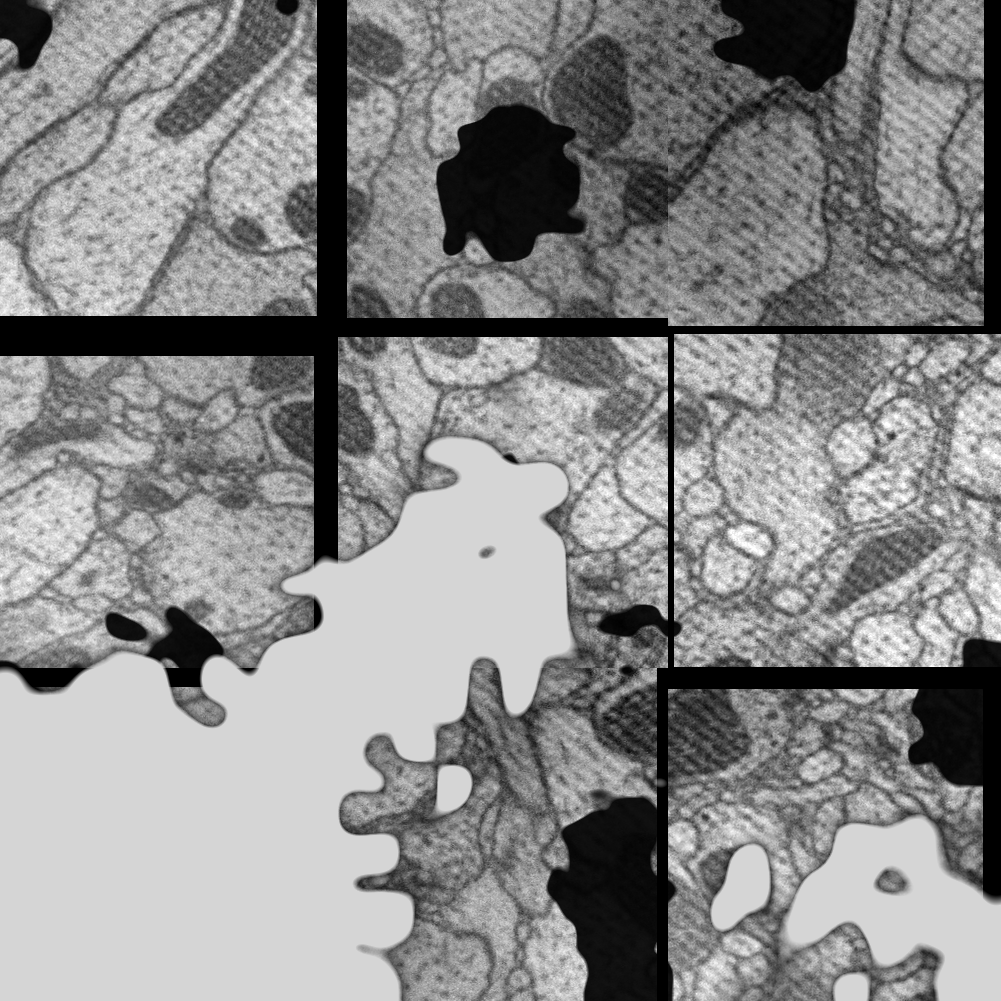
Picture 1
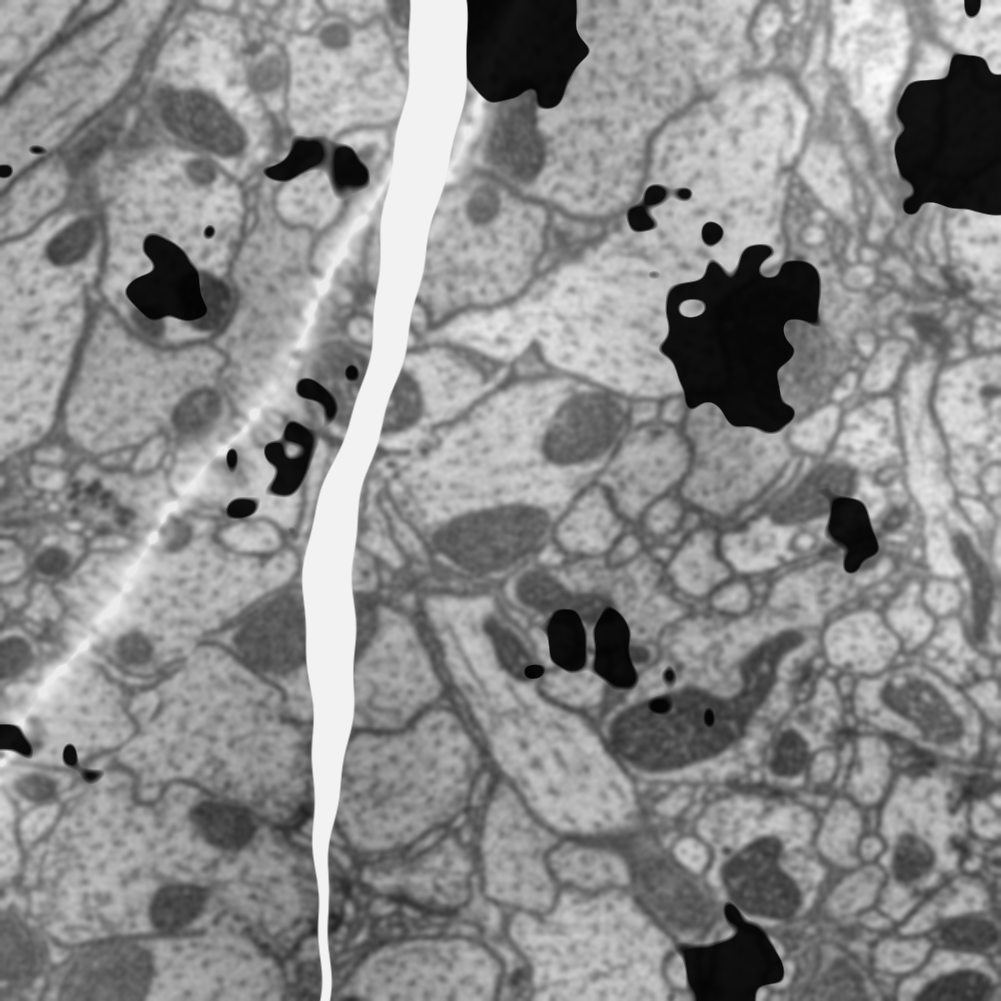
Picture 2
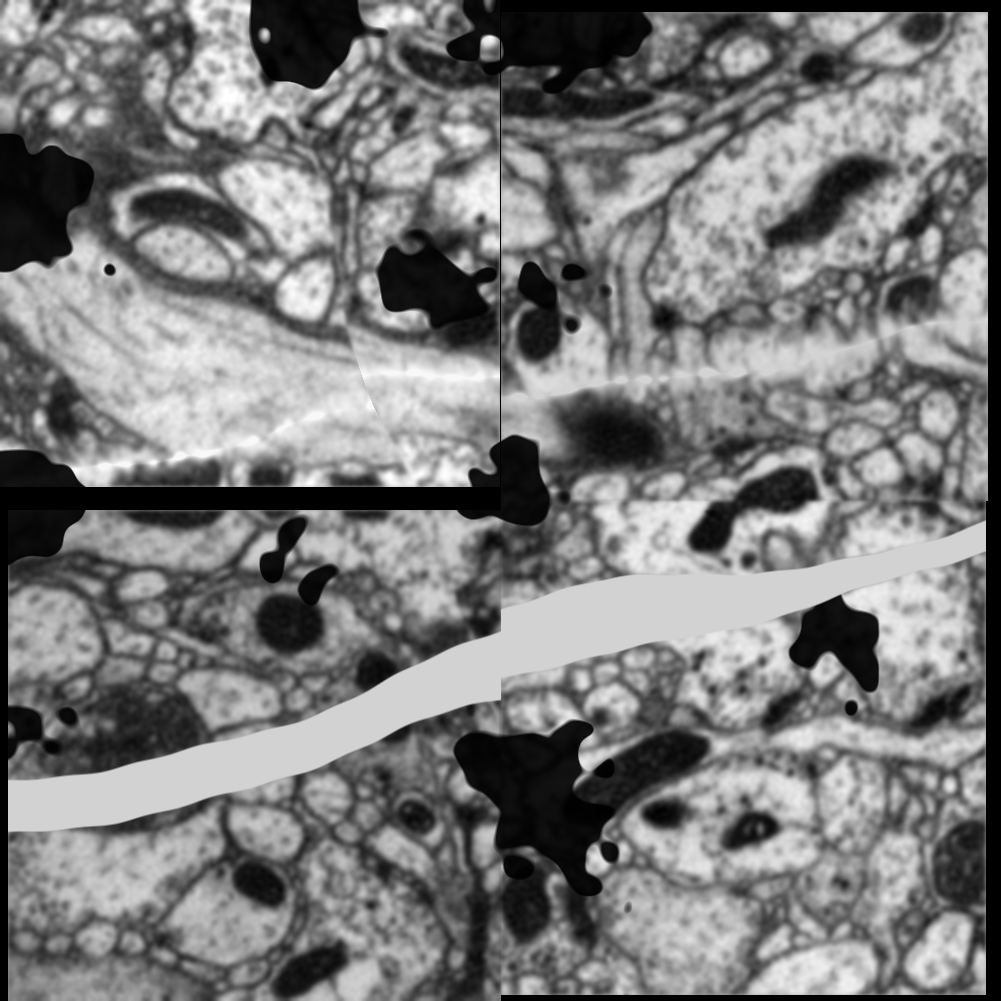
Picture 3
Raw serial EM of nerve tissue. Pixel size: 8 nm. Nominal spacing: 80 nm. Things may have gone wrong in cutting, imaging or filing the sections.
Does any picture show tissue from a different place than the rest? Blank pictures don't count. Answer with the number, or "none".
3

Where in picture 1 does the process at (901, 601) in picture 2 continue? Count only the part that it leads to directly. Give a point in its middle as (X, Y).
(939, 639)

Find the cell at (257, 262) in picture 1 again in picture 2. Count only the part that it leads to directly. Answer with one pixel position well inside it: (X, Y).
(126, 390)

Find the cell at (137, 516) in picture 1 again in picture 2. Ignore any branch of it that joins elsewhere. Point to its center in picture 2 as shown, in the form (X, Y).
(45, 609)

